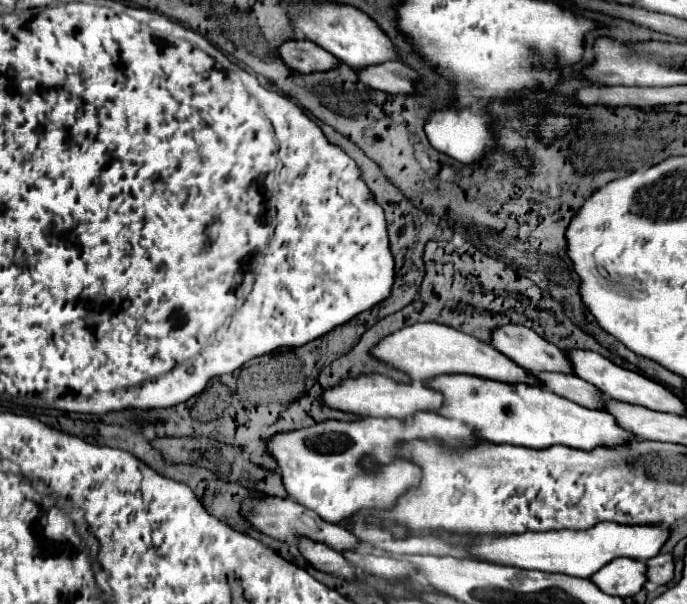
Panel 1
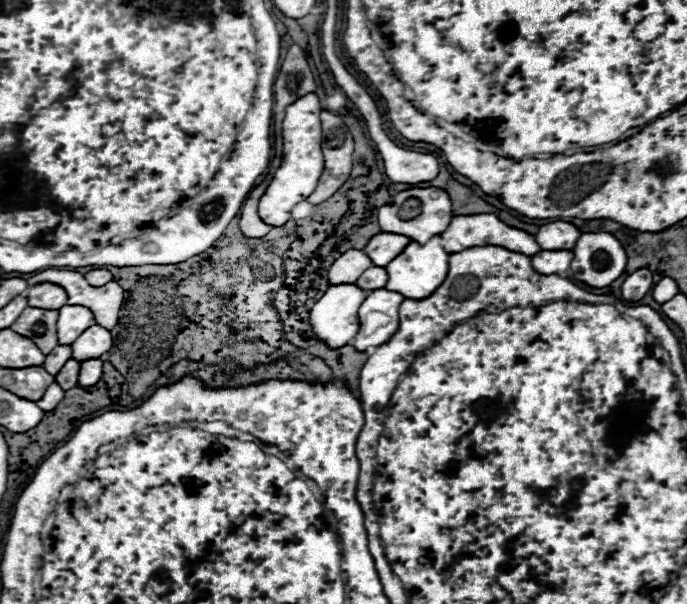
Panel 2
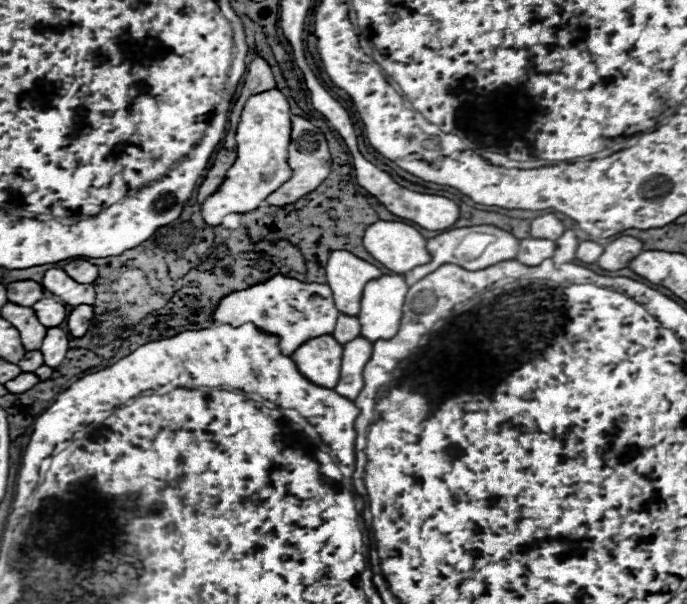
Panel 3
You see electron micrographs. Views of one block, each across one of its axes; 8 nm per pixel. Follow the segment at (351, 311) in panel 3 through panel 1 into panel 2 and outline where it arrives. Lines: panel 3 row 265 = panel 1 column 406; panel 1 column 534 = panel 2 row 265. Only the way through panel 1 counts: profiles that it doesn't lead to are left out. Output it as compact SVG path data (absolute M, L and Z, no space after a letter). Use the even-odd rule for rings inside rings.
M380 232L376 236L372 236L372 240L366 244L364 252L370 256L370 260L374 262L374 266L388 266L388 262L392 262L412 240L408 240L408 236L396 236L396 234L386 234Z

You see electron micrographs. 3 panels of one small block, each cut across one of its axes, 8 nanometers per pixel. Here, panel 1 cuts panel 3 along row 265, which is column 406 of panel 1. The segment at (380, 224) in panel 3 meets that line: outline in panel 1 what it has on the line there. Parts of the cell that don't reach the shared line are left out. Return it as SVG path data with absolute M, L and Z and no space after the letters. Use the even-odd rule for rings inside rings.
M364 374L340 380L336 388L320 396L320 404L360 418L398 418L406 422L416 412L438 412L444 406L444 396L422 382L396 382L384 374Z

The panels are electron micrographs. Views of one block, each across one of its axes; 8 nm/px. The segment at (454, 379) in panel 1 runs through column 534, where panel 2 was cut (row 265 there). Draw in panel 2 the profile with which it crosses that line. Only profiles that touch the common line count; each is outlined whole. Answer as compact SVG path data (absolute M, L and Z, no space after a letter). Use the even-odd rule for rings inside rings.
M434 236L428 244L414 244L414 242L408 244L408 248L404 248L404 252L396 256L392 264L388 264L386 272L388 272L388 284L386 284L388 290L400 292L404 298L414 300L428 298L444 282L448 274L448 252L442 248L442 238Z

